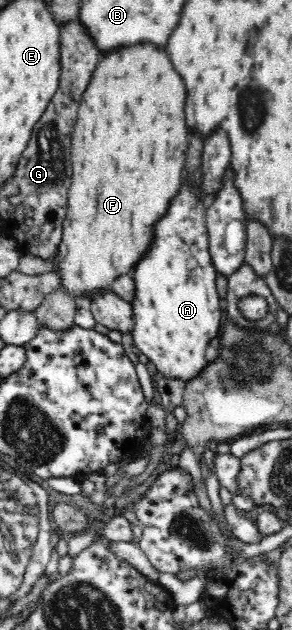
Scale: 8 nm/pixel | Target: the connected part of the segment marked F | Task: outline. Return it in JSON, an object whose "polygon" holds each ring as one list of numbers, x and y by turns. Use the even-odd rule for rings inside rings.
{"polygon":[[143,42,143,44,135,44,135,46,121,46,117,50,111,50,109,54,103,56,105,62,99,60,97,70,93,72,93,80,89,82,85,92,82,94,81,104,78,108,77,122,74,124,72,134,71,156,72,160,72,182,68,190,67,212,62,230,62,242,58,247,58,256,51,263,49,260,28,258,24,254,19,258,18,271,23,275,39,275,45,272,60,272,61,288,69,292,74,300,84,301,86,304,93,302,95,296,110,291,112,282,123,274,132,275,133,270,137,268,137,262,145,258,151,240,153,240,153,229,155,224,165,216,170,205,170,200,177,194,185,173,185,163,188,151,189,128,185,124,185,84,183,78,175,72,167,52,151,42]]}

